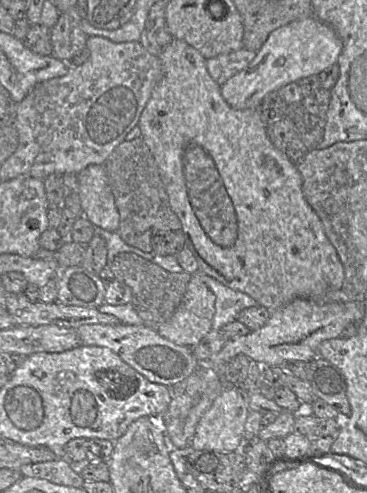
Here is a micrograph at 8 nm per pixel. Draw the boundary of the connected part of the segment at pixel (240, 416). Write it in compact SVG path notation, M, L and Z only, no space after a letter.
M225 386L198 422L190 448L234 452L244 437L249 411L242 393Z

